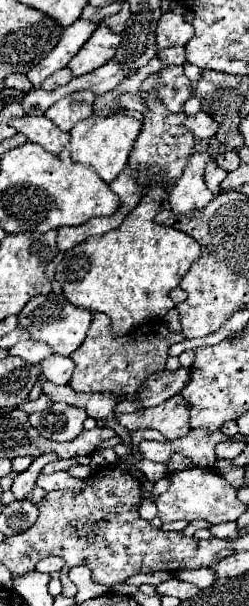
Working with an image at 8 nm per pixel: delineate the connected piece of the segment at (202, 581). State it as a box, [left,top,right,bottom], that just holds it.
[177,567,215,589]

